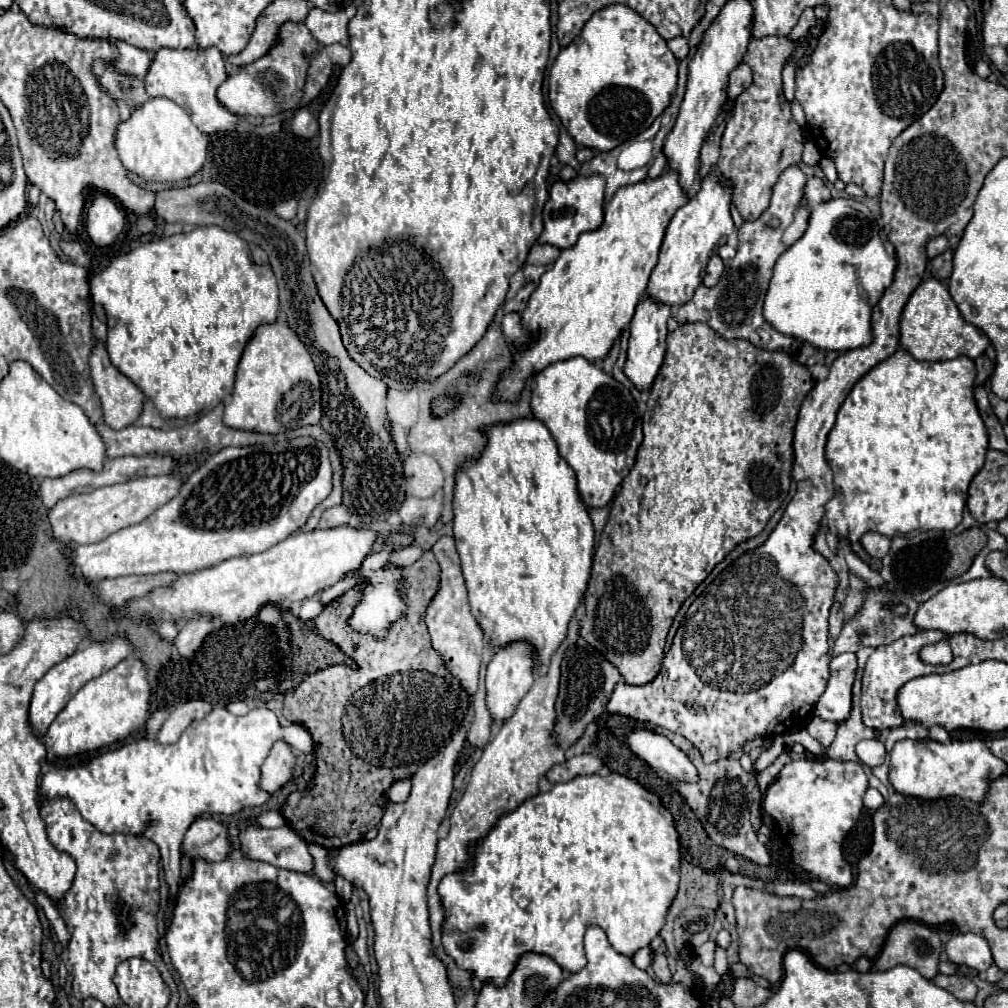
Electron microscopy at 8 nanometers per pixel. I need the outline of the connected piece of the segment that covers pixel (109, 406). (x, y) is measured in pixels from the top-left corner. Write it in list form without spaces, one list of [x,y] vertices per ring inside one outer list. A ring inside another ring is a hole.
[[[101,343],[95,345],[91,355],[91,377],[95,391],[101,399],[103,419],[111,429],[123,429],[133,425],[143,409],[145,395],[109,361],[109,355]]]

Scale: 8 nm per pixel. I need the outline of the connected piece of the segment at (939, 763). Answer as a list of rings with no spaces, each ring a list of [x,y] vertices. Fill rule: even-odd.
[[[931,739],[921,741],[897,741],[891,751],[889,783],[901,795],[939,799],[939,797],[963,797],[981,803],[991,779],[1007,773],[1007,763],[997,759],[983,741],[951,741],[937,743]]]

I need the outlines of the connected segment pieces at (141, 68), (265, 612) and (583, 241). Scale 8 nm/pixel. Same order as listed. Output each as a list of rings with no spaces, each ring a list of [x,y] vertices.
[[[117,43],[119,51],[121,51],[121,57],[117,61],[117,71],[121,73],[131,73],[135,75],[137,79],[143,79],[147,69],[149,69],[149,63],[151,63],[151,55],[143,49],[137,49],[137,47],[131,47],[127,43]]]
[[[265,605],[265,607],[259,611],[259,619],[261,619],[263,623],[267,623],[267,625],[277,627],[277,629],[287,629],[281,611],[279,611],[277,607],[273,607],[273,605]]]
[[[673,169],[665,171],[655,179],[645,179],[635,185],[625,185],[613,199],[605,205],[605,221],[597,231],[587,231],[579,235],[579,241],[571,249],[563,249],[559,259],[541,275],[541,281],[533,295],[529,297],[527,309],[523,311],[523,323],[539,331],[541,337],[527,349],[515,353],[515,369],[505,373],[497,387],[497,397],[505,401],[515,401],[523,389],[523,383],[529,375],[539,369],[545,369],[553,361],[569,359],[569,357],[585,357],[589,361],[603,359],[611,349],[613,341],[621,335],[623,327],[631,321],[635,313],[635,305],[645,295],[645,287],[653,267],[657,265],[657,253],[665,229],[679,207],[689,201],[687,191],[679,185],[679,173]]]

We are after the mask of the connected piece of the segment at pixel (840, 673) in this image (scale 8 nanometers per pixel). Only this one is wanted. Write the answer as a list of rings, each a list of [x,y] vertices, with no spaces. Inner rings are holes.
[[[841,653],[829,663],[831,677],[823,695],[817,699],[813,713],[825,721],[839,723],[849,717],[851,711],[851,687],[855,681],[857,659],[853,653]]]

